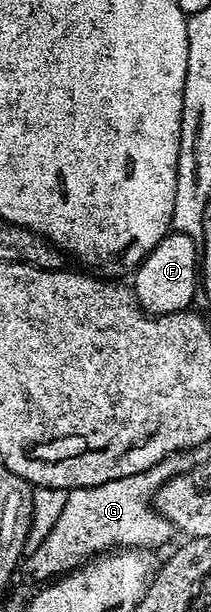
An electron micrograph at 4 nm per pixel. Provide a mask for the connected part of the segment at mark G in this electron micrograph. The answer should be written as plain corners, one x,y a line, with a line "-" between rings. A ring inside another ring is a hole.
175,452
137,475
113,479
101,486
70,489
59,519
41,545
22,559
20,573
31,582
43,584
71,571
80,561
116,546
148,550
163,545
175,529
153,507
156,490
167,480
193,468
192,464
183,464
183,452

